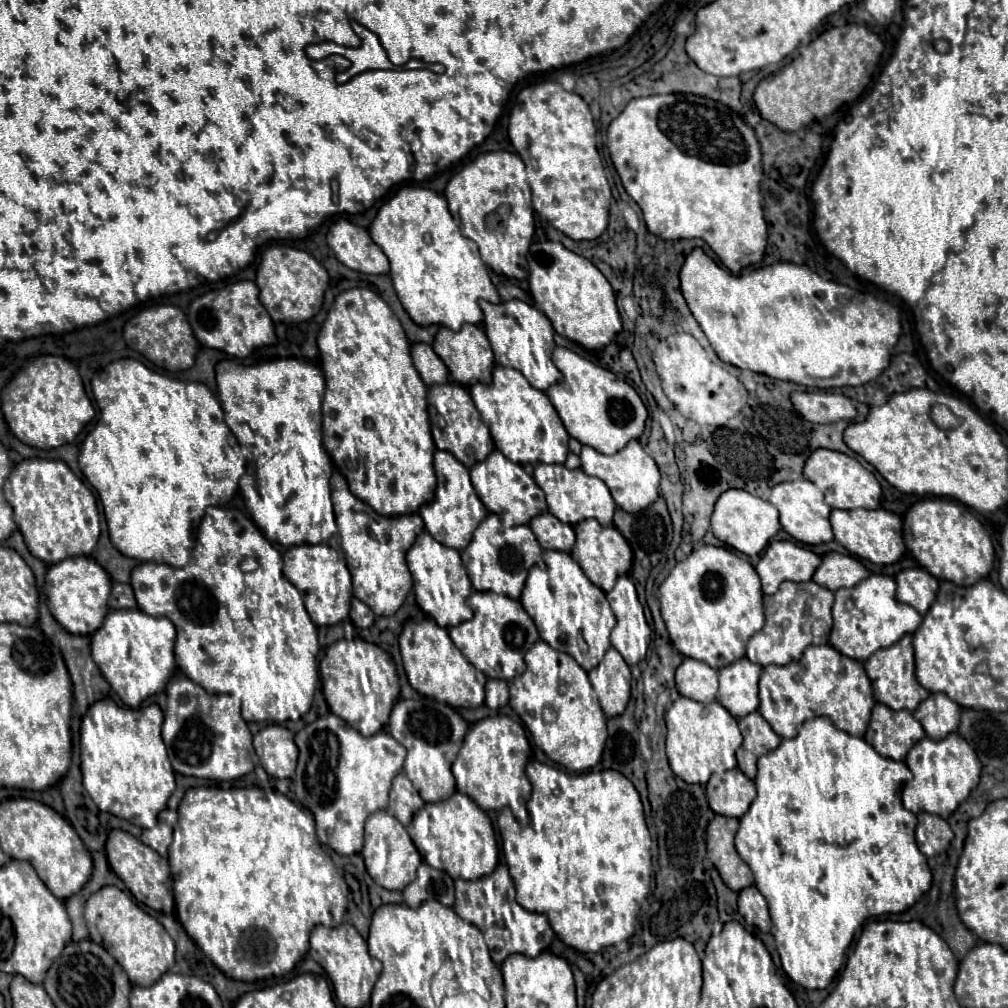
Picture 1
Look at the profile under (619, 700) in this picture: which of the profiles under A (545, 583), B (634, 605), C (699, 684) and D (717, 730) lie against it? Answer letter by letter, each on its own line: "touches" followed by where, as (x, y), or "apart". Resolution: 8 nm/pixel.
A: touches (600, 660)
B: touches (621, 654)
C: apart
D: apart

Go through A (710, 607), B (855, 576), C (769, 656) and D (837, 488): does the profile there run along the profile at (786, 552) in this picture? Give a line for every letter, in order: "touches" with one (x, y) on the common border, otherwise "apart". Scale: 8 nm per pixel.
A: touches (759, 578)
B: touches (816, 568)
C: touches (785, 581)
D: apart

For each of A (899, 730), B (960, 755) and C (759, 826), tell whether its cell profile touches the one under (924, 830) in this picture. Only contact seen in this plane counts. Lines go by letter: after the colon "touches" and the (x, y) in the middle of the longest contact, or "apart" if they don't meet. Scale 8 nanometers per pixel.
A: apart
B: touches (933, 814)
C: touches (916, 840)

